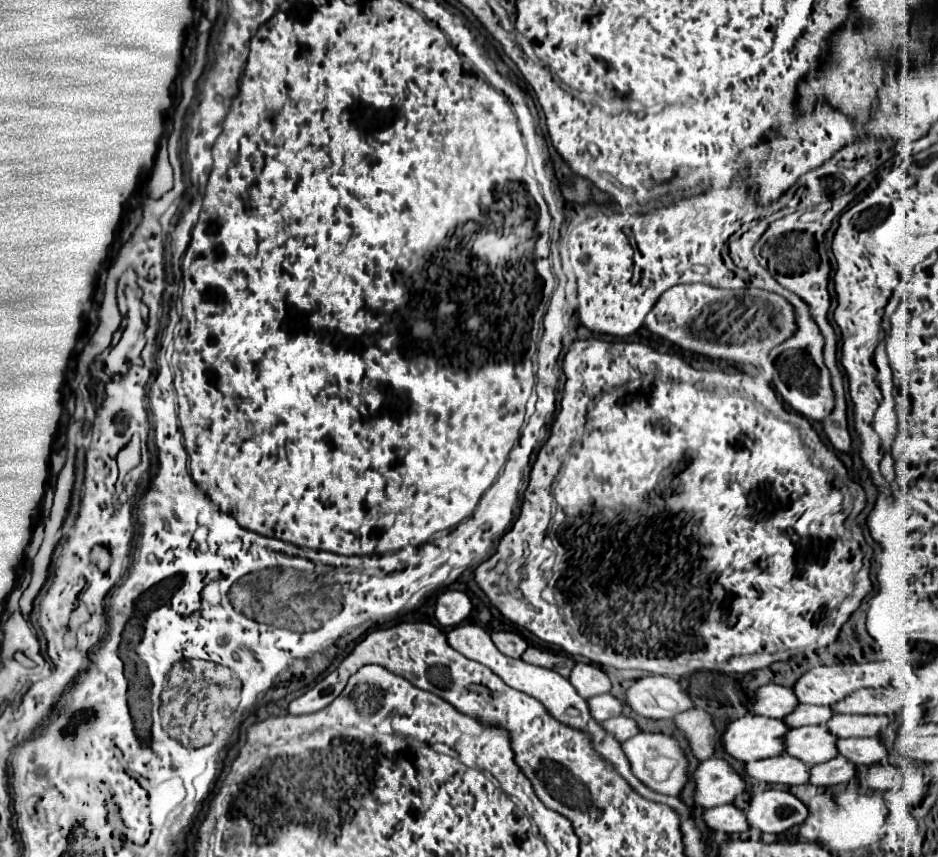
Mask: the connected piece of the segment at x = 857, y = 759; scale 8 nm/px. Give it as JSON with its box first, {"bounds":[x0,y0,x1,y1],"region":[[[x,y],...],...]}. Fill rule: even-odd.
{"bounds":[836,737,890,765],"region":[[[850,737],[836,741],[840,755],[848,757],[856,765],[876,765],[888,757],[890,749],[880,737]]]}

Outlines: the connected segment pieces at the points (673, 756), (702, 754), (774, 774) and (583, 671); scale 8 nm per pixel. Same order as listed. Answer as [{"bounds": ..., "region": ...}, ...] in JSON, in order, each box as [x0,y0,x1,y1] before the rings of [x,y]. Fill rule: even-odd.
[{"bounds":[622,733,688,795],"region":[[[638,733],[634,737],[630,737],[628,741],[622,743],[622,749],[628,757],[628,761],[632,763],[632,771],[634,775],[646,783],[648,787],[652,787],[654,791],[658,793],[666,793],[666,795],[680,795],[680,791],[684,789],[684,785],[688,783],[688,759],[684,755],[684,749],[680,745],[680,741],[676,737],[670,737],[670,735],[664,735],[664,733]],[[662,761],[670,761],[670,763],[664,763],[662,767],[658,767],[658,763]],[[668,765],[672,767],[668,771]]]},{"bounds":[674,709,716,761],"region":[[[690,709],[680,713],[680,717],[676,717],[674,723],[684,731],[686,739],[690,741],[694,757],[704,761],[714,755],[716,727],[712,723],[710,713],[706,713],[704,709]]]},{"bounds":[746,757,810,785],"region":[[[770,757],[746,765],[746,775],[764,781],[764,783],[782,783],[782,785],[802,785],[810,777],[810,767],[796,757]]]},{"bounds":[570,663,612,697],"region":[[[576,663],[570,675],[570,683],[576,687],[576,691],[582,697],[594,697],[594,695],[604,695],[610,693],[612,683],[608,675],[602,671],[602,667],[594,663]]]}]

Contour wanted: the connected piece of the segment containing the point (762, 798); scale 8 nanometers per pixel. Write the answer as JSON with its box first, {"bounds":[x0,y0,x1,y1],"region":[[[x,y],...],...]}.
{"bounds":[746,789,808,833],"region":[[[768,789],[754,795],[746,809],[748,823],[764,833],[784,833],[808,817],[806,805],[788,791]]]}

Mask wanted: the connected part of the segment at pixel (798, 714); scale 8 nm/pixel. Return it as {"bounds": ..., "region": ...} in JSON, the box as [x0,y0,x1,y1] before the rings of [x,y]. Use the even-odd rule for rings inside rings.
{"bounds":[784,705,832,727],"region":[[[798,705],[794,713],[784,717],[784,723],[790,727],[802,727],[802,725],[820,725],[828,719],[832,719],[832,707],[818,707],[818,705]]]}

